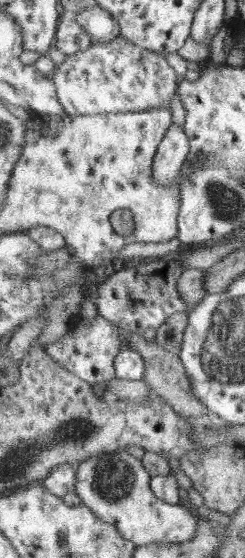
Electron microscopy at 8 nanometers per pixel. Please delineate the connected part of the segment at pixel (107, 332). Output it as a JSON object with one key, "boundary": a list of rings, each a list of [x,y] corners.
{"boundary":[[[97,315],[89,325],[81,324],[81,318],[72,318],[68,334],[56,344],[47,346],[46,353],[59,364],[63,364],[69,372],[82,378],[89,384],[104,383],[116,377],[116,359],[121,354],[123,340],[119,336],[119,327],[103,316]]]}

